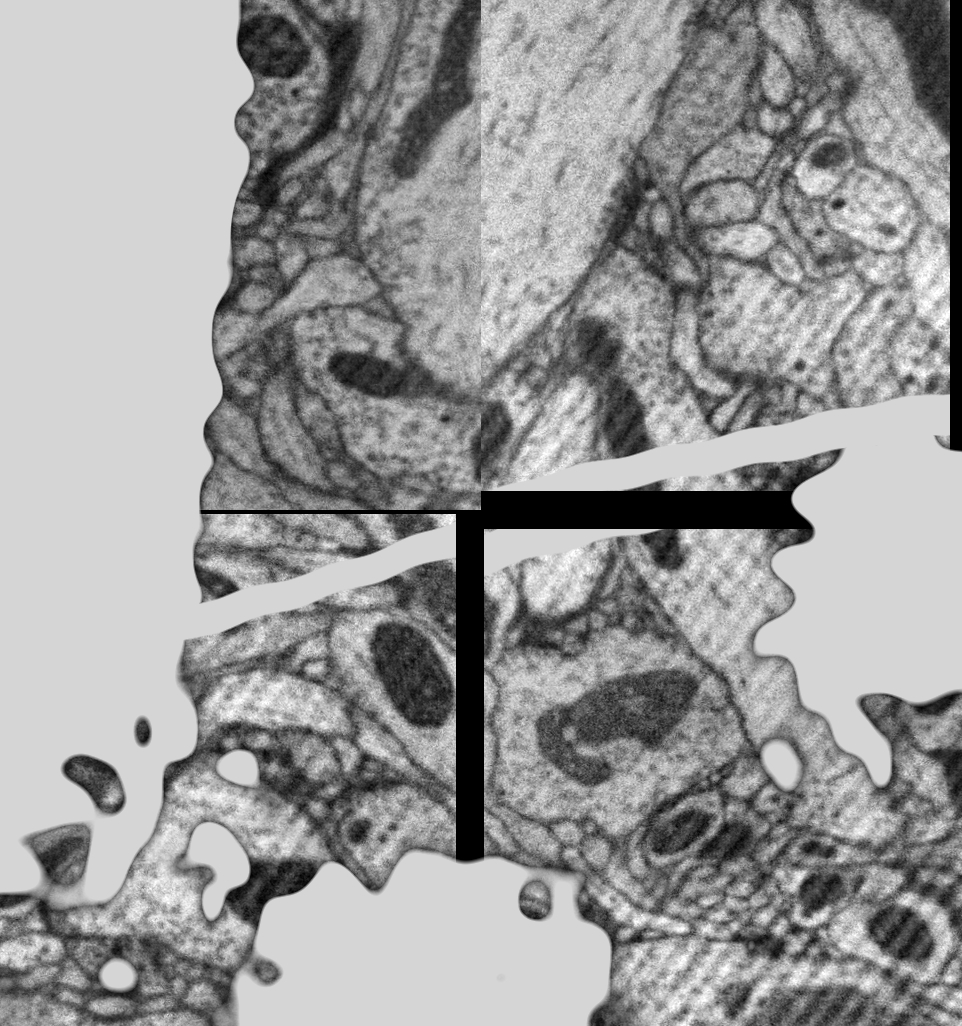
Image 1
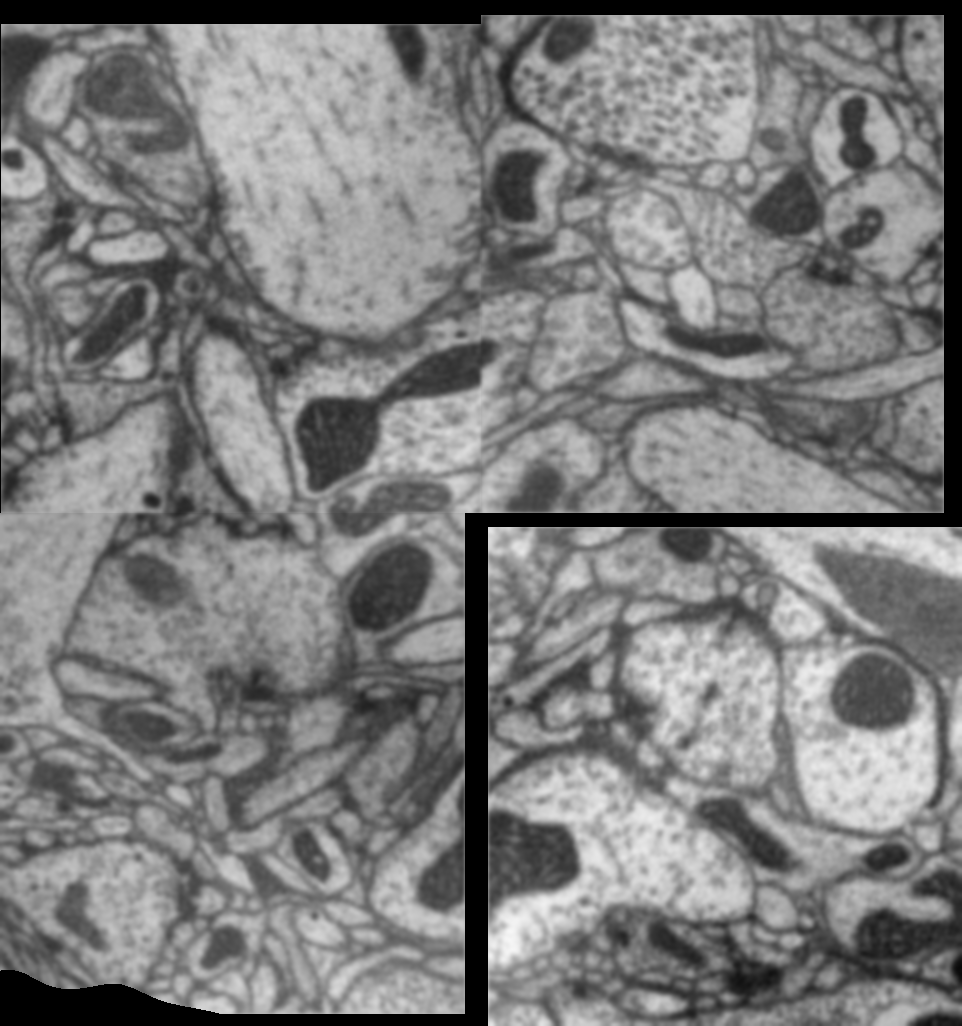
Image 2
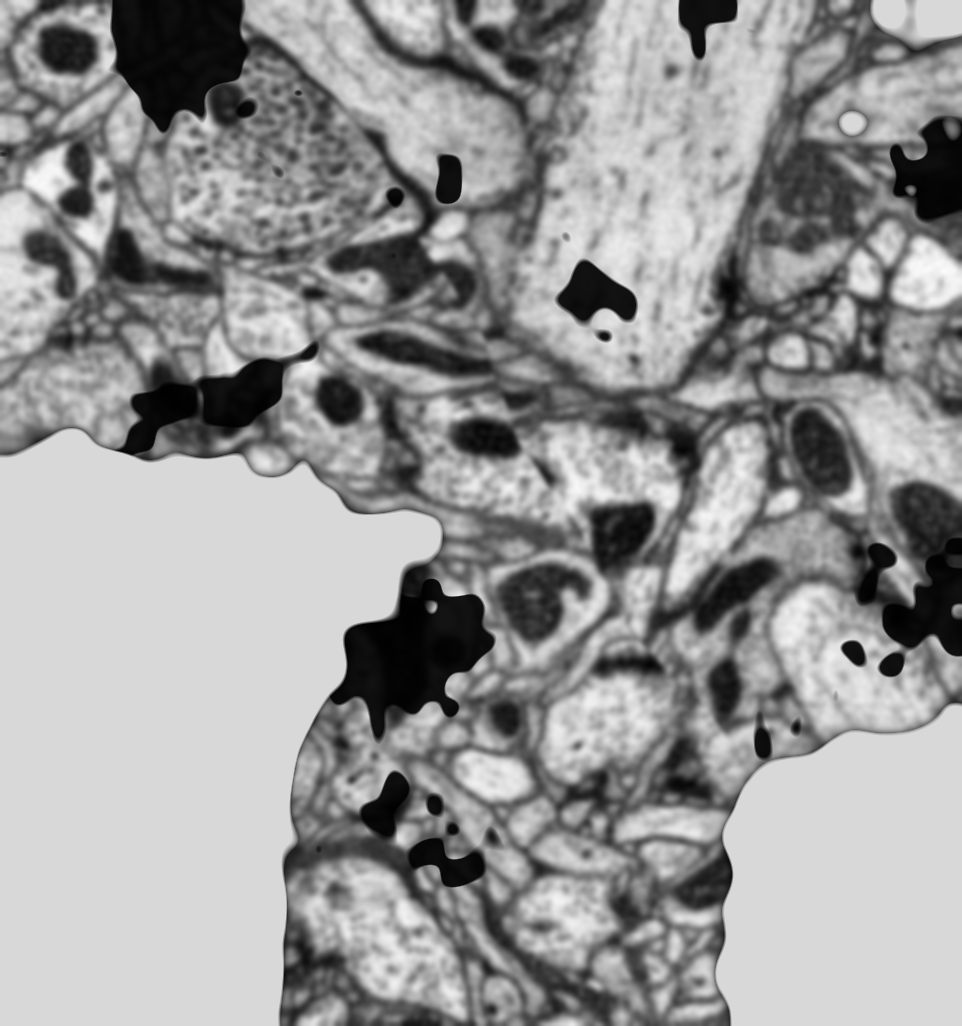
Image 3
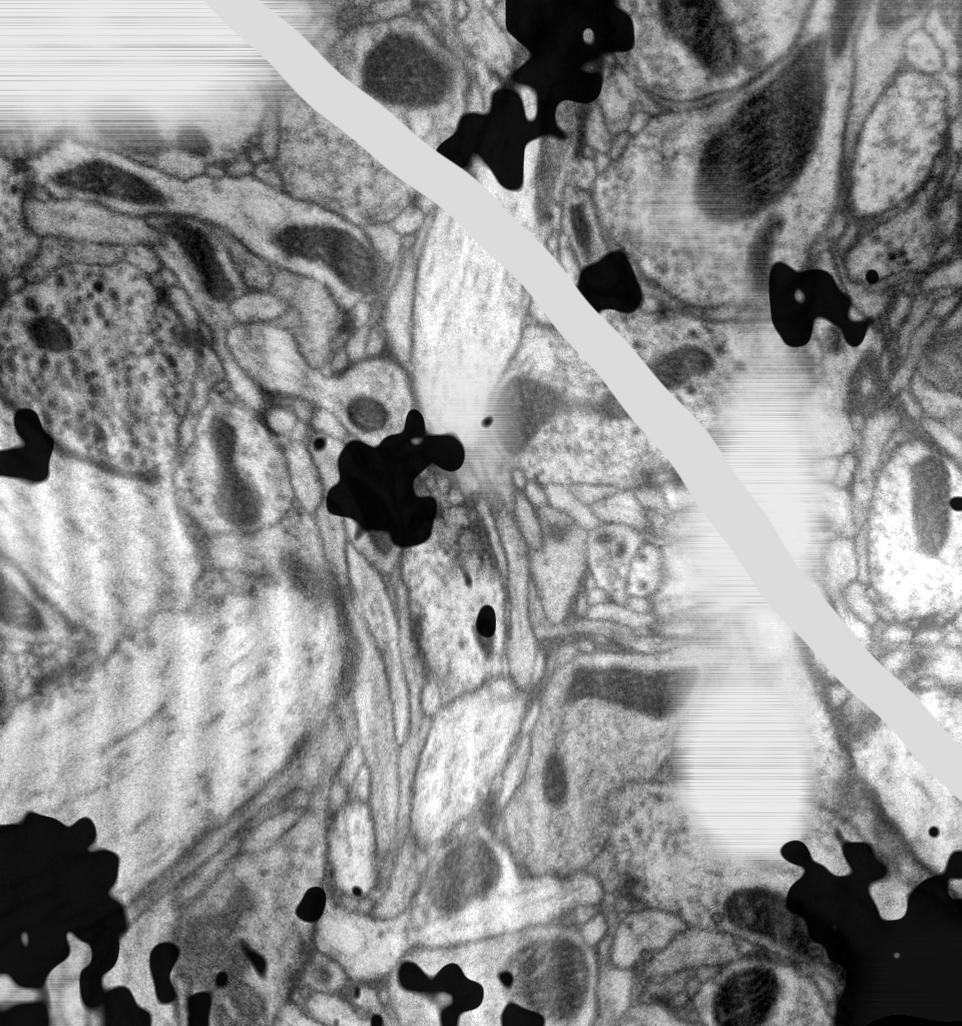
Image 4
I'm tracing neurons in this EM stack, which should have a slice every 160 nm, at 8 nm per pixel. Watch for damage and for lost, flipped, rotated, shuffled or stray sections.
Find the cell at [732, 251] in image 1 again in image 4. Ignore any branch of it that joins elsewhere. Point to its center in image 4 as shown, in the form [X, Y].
[352, 844]

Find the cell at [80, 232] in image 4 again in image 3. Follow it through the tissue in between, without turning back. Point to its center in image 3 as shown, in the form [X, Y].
[125, 126]

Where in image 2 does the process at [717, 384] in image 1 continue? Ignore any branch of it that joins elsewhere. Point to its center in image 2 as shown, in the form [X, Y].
[135, 363]

